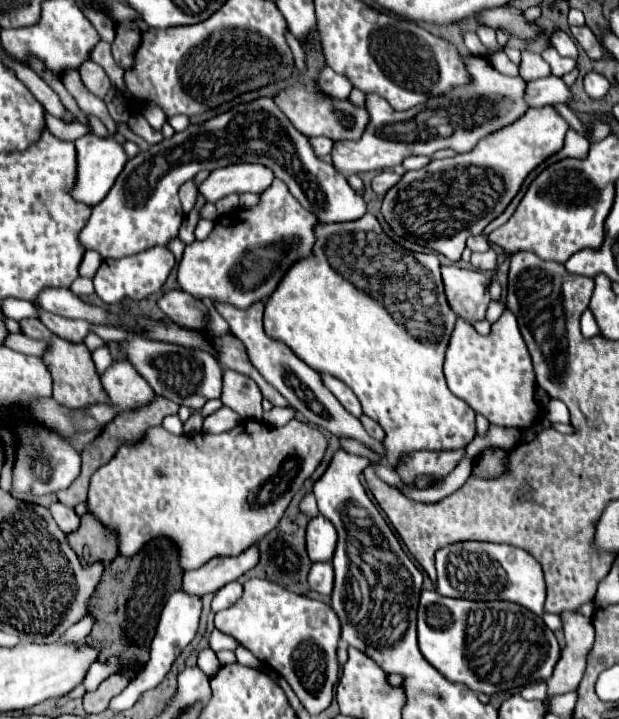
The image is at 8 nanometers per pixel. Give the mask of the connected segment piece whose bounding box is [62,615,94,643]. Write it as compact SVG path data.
M86 615L82 621L78 621L72 629L68 629L66 631L66 635L62 637L64 641L80 641L80 639L86 639L88 637L88 633L90 633L90 629L92 629L92 625L94 625L94 617L92 615Z

